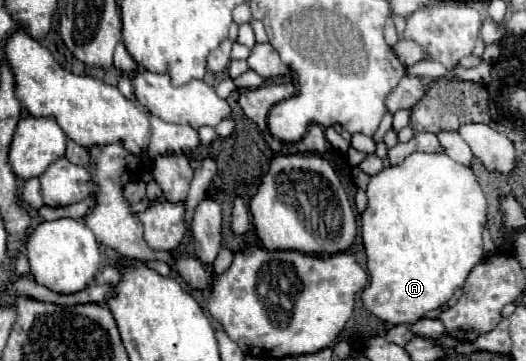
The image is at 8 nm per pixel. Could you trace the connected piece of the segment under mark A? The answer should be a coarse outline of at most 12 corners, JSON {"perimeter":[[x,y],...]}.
{"perimeter":[[447,154],[367,184],[365,310],[415,322],[483,258],[487,200]]}

